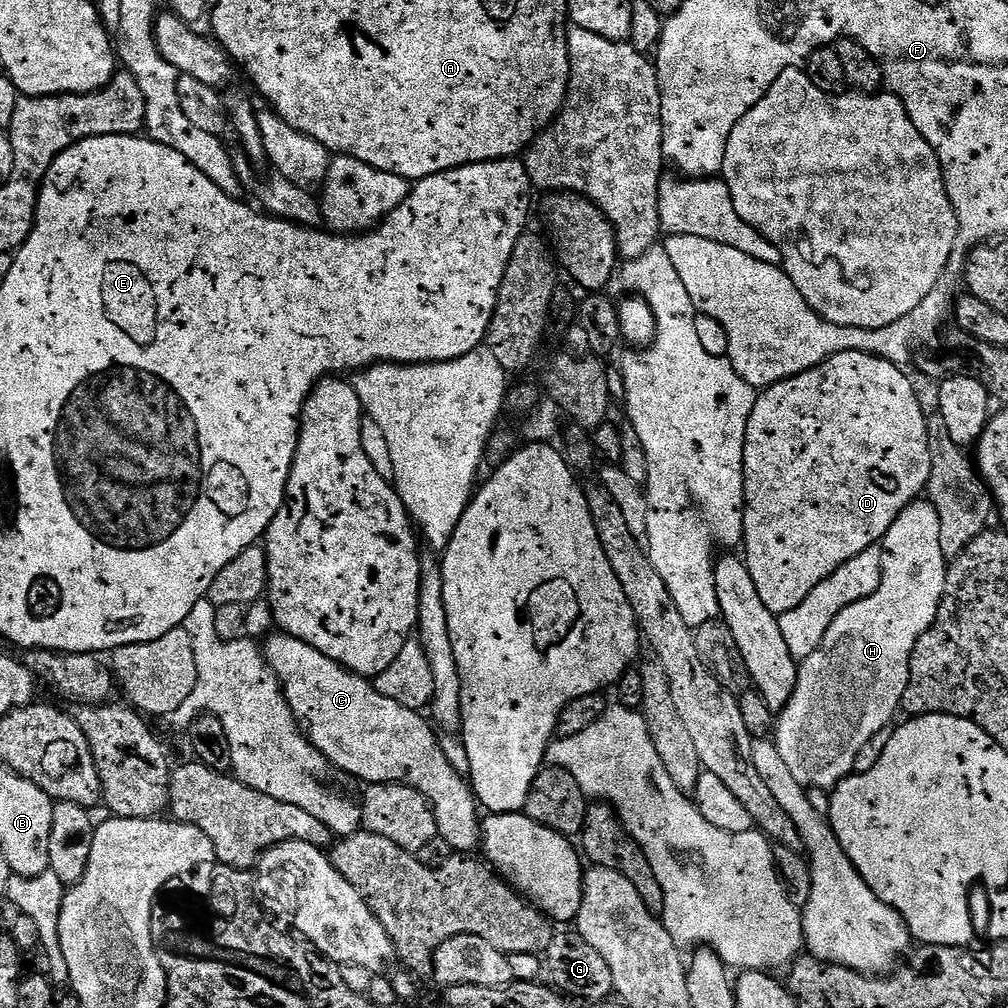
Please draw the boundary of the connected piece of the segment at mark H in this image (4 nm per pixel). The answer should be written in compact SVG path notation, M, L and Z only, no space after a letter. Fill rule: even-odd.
M921 498L907 504L884 535L882 582L878 582L878 590L874 590L870 598L862 598L862 602L846 606L846 610L830 622L830 630L826 630L822 646L818 646L818 650L814 650L814 654L799 665L794 694L774 724L774 742L790 774L798 778L803 788L831 790L853 775L854 762L862 746L877 739L881 735L879 732L893 723L891 720L896 712L901 711L900 703L910 678L912 651L918 638L930 630L946 586L949 561L942 554L941 531L938 510L934 510L927 499Z

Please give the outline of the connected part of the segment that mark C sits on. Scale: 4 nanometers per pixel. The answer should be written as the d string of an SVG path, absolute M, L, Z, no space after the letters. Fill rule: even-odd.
M275 634L268 641L263 641L262 651L268 659L272 672L279 678L284 690L284 697L300 727L317 750L327 758L333 769L341 768L348 776L357 776L369 784L405 784L416 788L428 799L436 819L436 831L439 839L445 840L456 854L472 854L482 844L482 816L478 811L476 795L472 792L469 781L453 766L445 745L440 745L437 729L430 723L427 715L398 706L391 698L378 694L371 679L346 670L338 662L326 658L314 646L302 642L293 636Z

